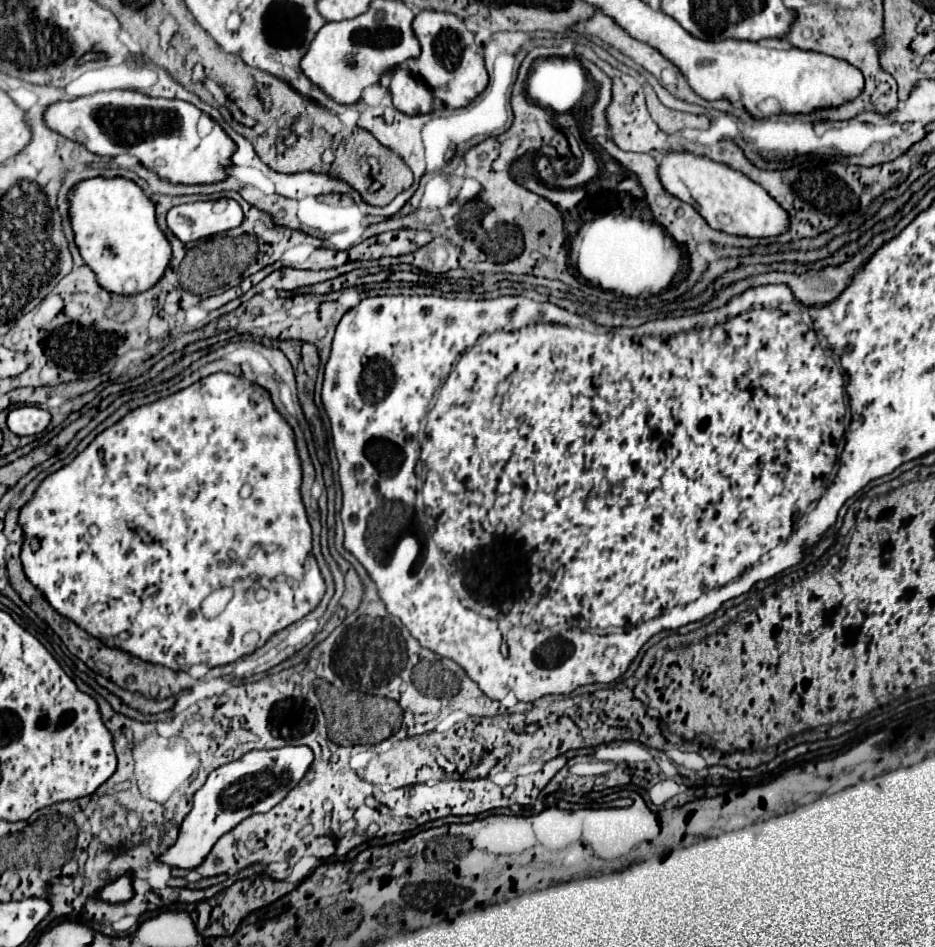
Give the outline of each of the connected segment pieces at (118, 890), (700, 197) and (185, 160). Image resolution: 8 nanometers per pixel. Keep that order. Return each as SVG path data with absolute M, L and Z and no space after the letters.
M124 874L116 882L108 884L108 888L100 890L100 898L106 900L106 902L126 902L132 896L134 896L134 890L132 890L132 878L130 878L130 874Z
M670 150L658 162L658 178L666 192L680 198L682 202L692 204L716 230L736 236L766 238L782 234L788 226L788 214L776 204L776 200L772 200L772 196L760 184L752 182L742 172L726 164L714 162L706 156Z
M110 90L70 102L56 102L46 110L44 120L48 128L84 144L98 156L136 156L142 166L172 184L214 184L226 178L224 164L230 160L236 144L218 124L208 136L198 136L196 124L200 116L202 112L184 100L150 98L132 90Z

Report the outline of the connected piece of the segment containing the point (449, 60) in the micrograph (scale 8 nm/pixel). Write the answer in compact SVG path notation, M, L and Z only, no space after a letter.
M422 10L414 18L412 28L420 42L420 56L407 60L408 69L412 74L418 72L422 76L422 80L430 86L434 96L442 100L444 106L466 106L486 88L488 72L484 66L484 58L478 44L474 42L474 34L466 28L460 16L438 10Z

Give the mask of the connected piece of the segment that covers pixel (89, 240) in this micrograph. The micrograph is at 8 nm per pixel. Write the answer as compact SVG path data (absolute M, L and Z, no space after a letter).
M92 178L74 186L70 220L80 254L98 276L98 284L116 294L138 294L152 288L164 274L172 248L156 224L154 204L126 178Z

